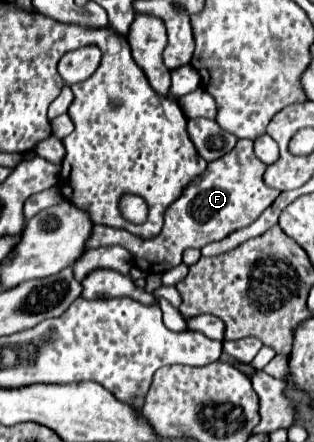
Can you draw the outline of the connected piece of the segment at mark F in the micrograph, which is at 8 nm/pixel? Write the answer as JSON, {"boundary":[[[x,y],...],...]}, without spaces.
{"boundary":[[[238,139],[232,153],[208,163],[206,171],[198,179],[194,179],[186,187],[184,195],[168,207],[164,229],[158,237],[142,241],[140,237],[128,233],[126,229],[94,225],[92,235],[86,241],[86,249],[120,245],[132,253],[134,263],[140,271],[146,271],[146,273],[170,271],[172,267],[182,263],[182,253],[186,249],[190,247],[202,249],[204,245],[212,241],[220,241],[228,237],[236,229],[248,227],[252,221],[260,217],[260,213],[268,205],[272,205],[272,201],[280,195],[280,191],[264,185],[262,181],[264,171],[266,171],[266,165],[254,155],[252,141]]]}

